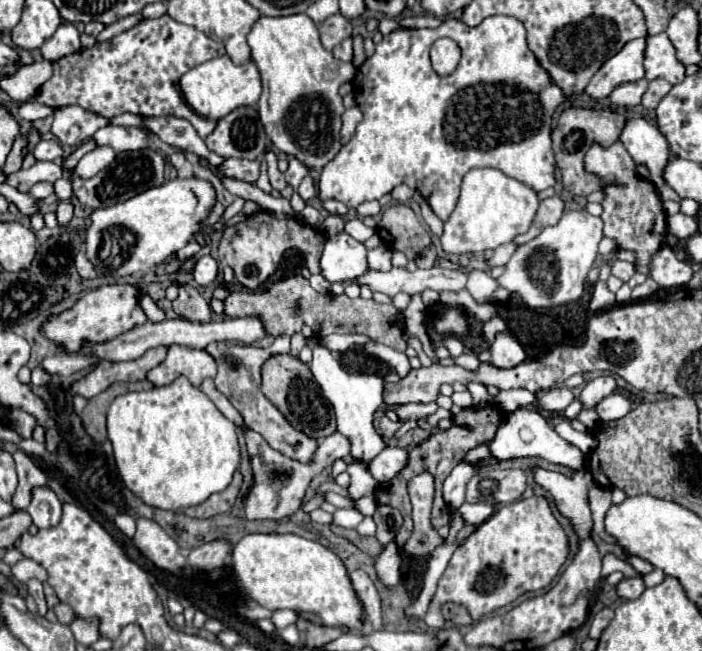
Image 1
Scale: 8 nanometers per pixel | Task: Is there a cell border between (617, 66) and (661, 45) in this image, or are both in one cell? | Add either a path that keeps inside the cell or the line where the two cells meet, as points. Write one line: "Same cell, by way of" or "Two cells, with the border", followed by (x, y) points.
Two cells, with the border (645, 77), (643, 60), (646, 48), (646, 38)

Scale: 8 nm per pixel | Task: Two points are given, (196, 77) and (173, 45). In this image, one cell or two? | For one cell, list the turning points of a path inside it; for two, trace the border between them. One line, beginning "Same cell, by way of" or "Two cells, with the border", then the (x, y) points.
Two cells, with the border (217, 121), (199, 116), (184, 101), (178, 87), (178, 81), (191, 68), (203, 64), (207, 60), (226, 55)

